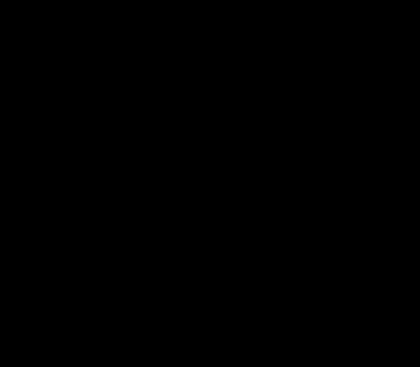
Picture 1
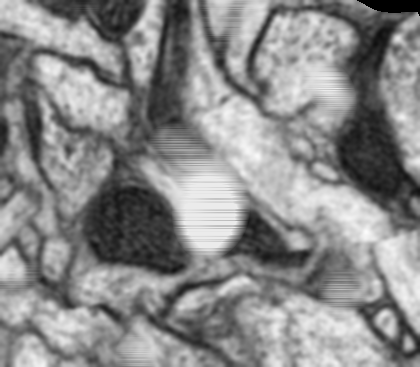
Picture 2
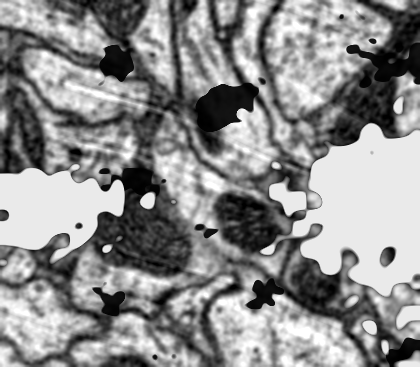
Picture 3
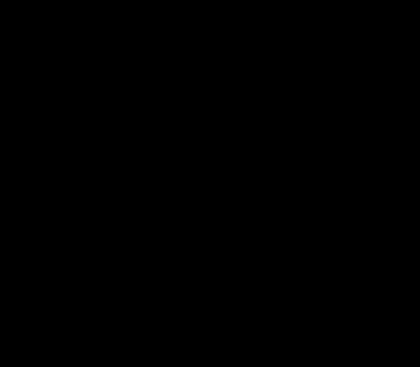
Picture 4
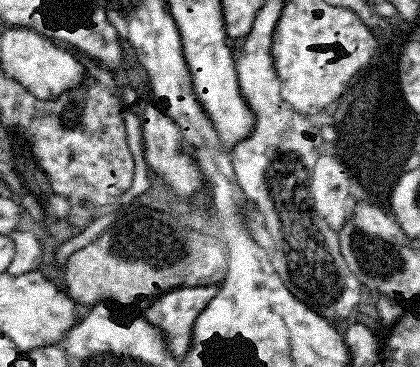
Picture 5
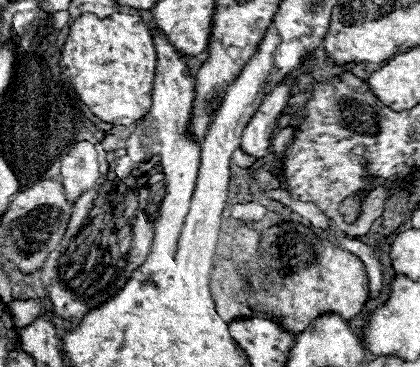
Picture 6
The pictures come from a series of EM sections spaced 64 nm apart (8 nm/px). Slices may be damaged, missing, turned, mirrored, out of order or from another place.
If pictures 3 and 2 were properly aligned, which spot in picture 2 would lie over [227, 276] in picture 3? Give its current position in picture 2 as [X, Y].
[243, 276]

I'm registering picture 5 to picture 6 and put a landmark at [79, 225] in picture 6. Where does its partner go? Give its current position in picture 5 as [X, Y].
[327, 243]

